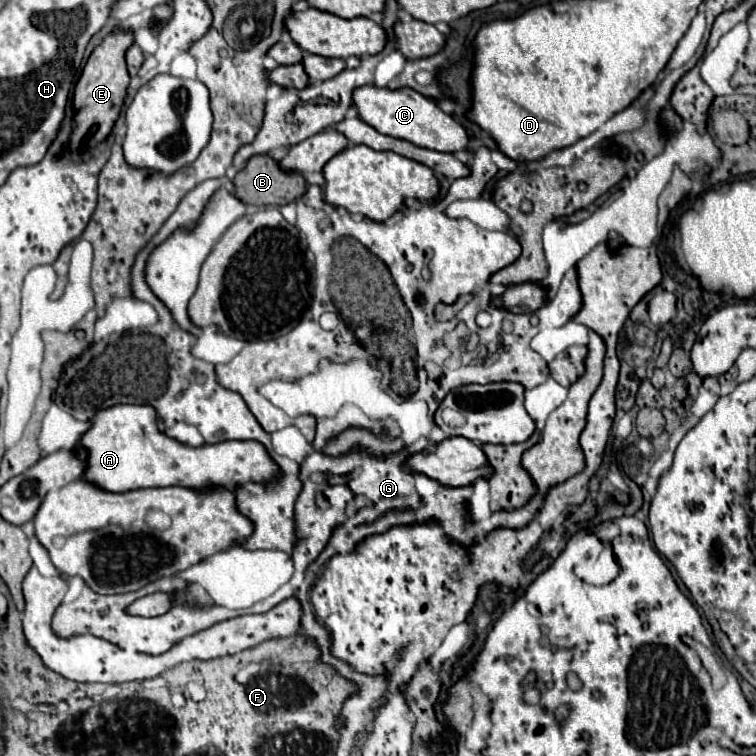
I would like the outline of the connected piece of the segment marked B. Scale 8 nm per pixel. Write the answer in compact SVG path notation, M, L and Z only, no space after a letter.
M255 155L235 177L237 197L253 205L285 205L299 199L305 191L305 177L297 171L283 171L269 155Z

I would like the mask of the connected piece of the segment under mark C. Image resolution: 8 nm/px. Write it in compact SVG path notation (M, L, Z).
M365 85L365 87L359 87L353 93L353 97L355 97L355 107L359 109L361 119L383 135L405 139L417 147L443 151L443 153L465 151L469 147L469 135L465 127L457 123L451 115L443 113L433 99L409 87L391 91L391 89L381 89L375 85Z

